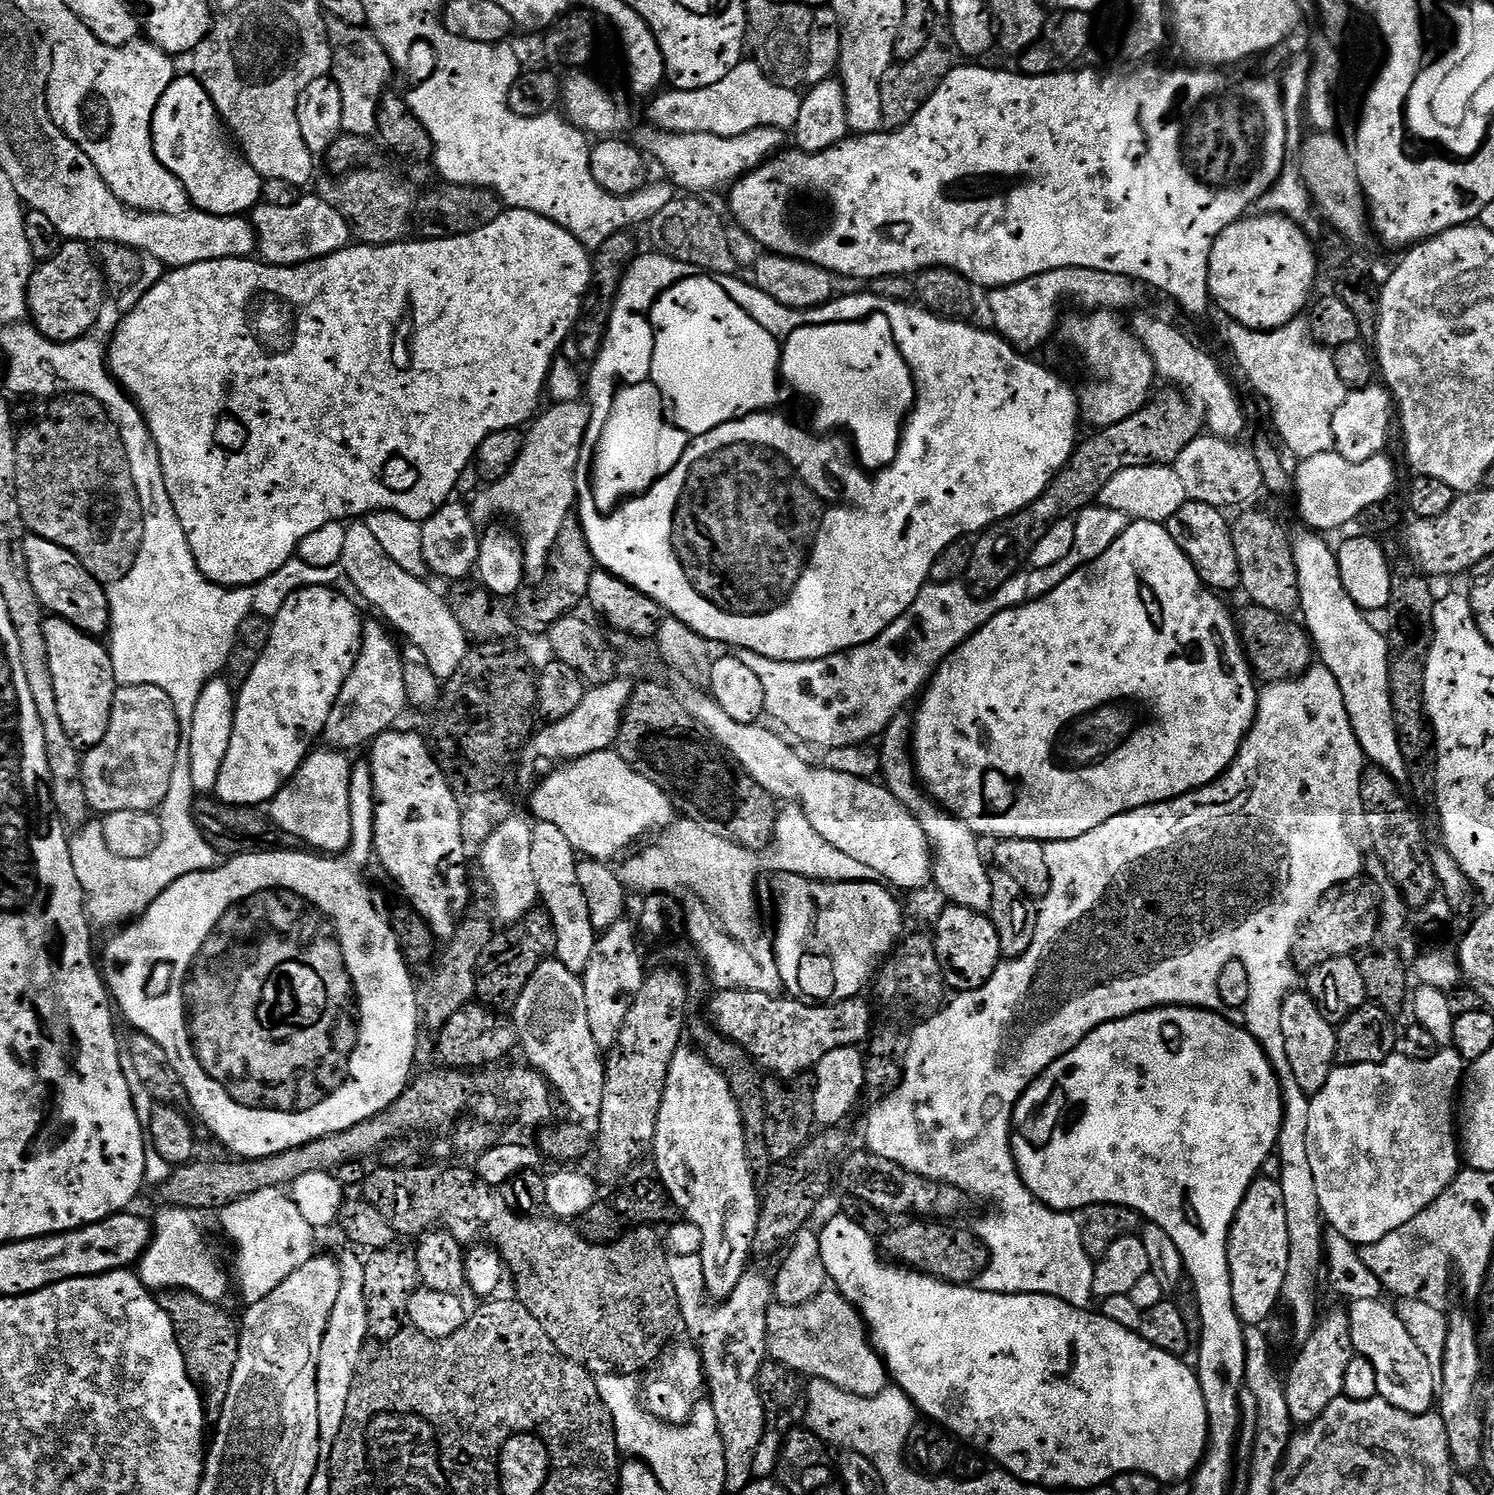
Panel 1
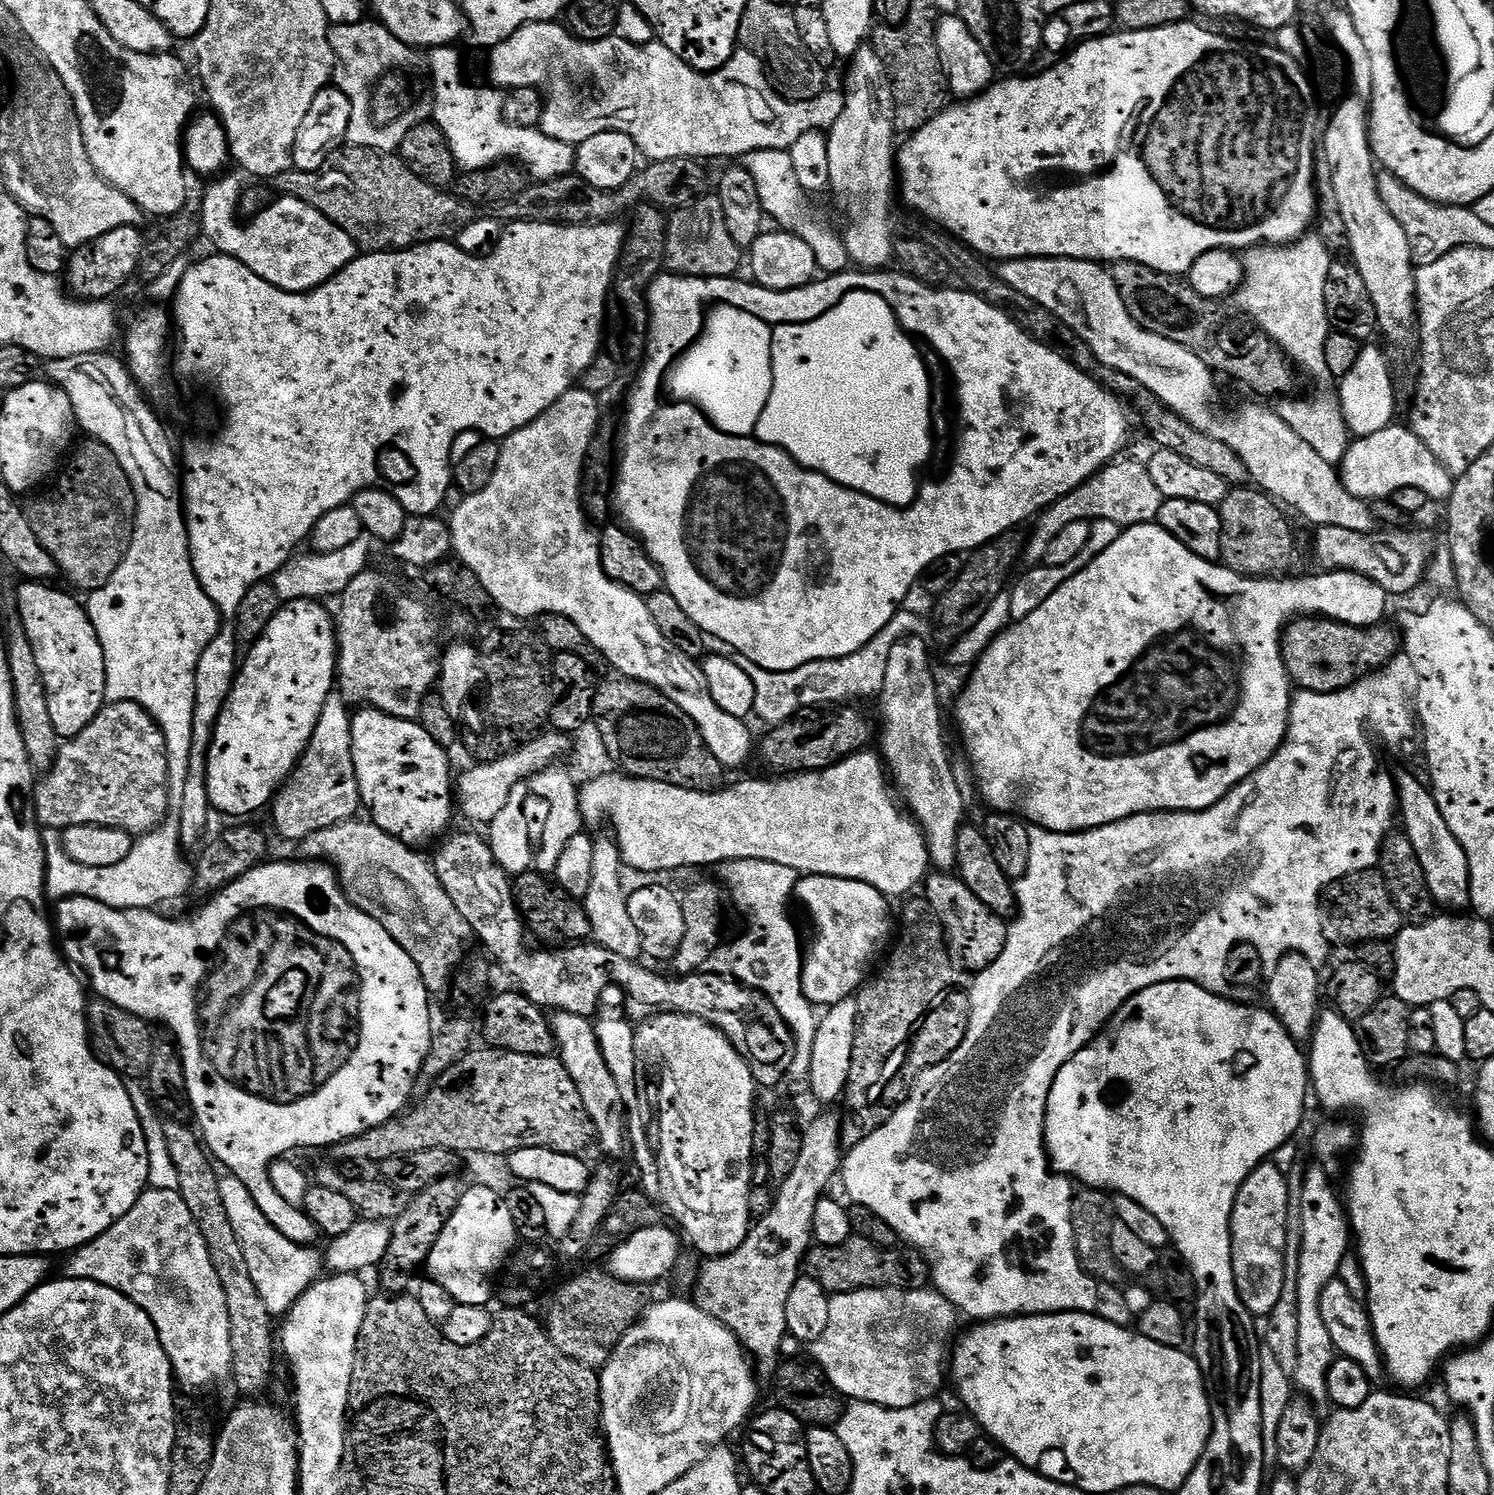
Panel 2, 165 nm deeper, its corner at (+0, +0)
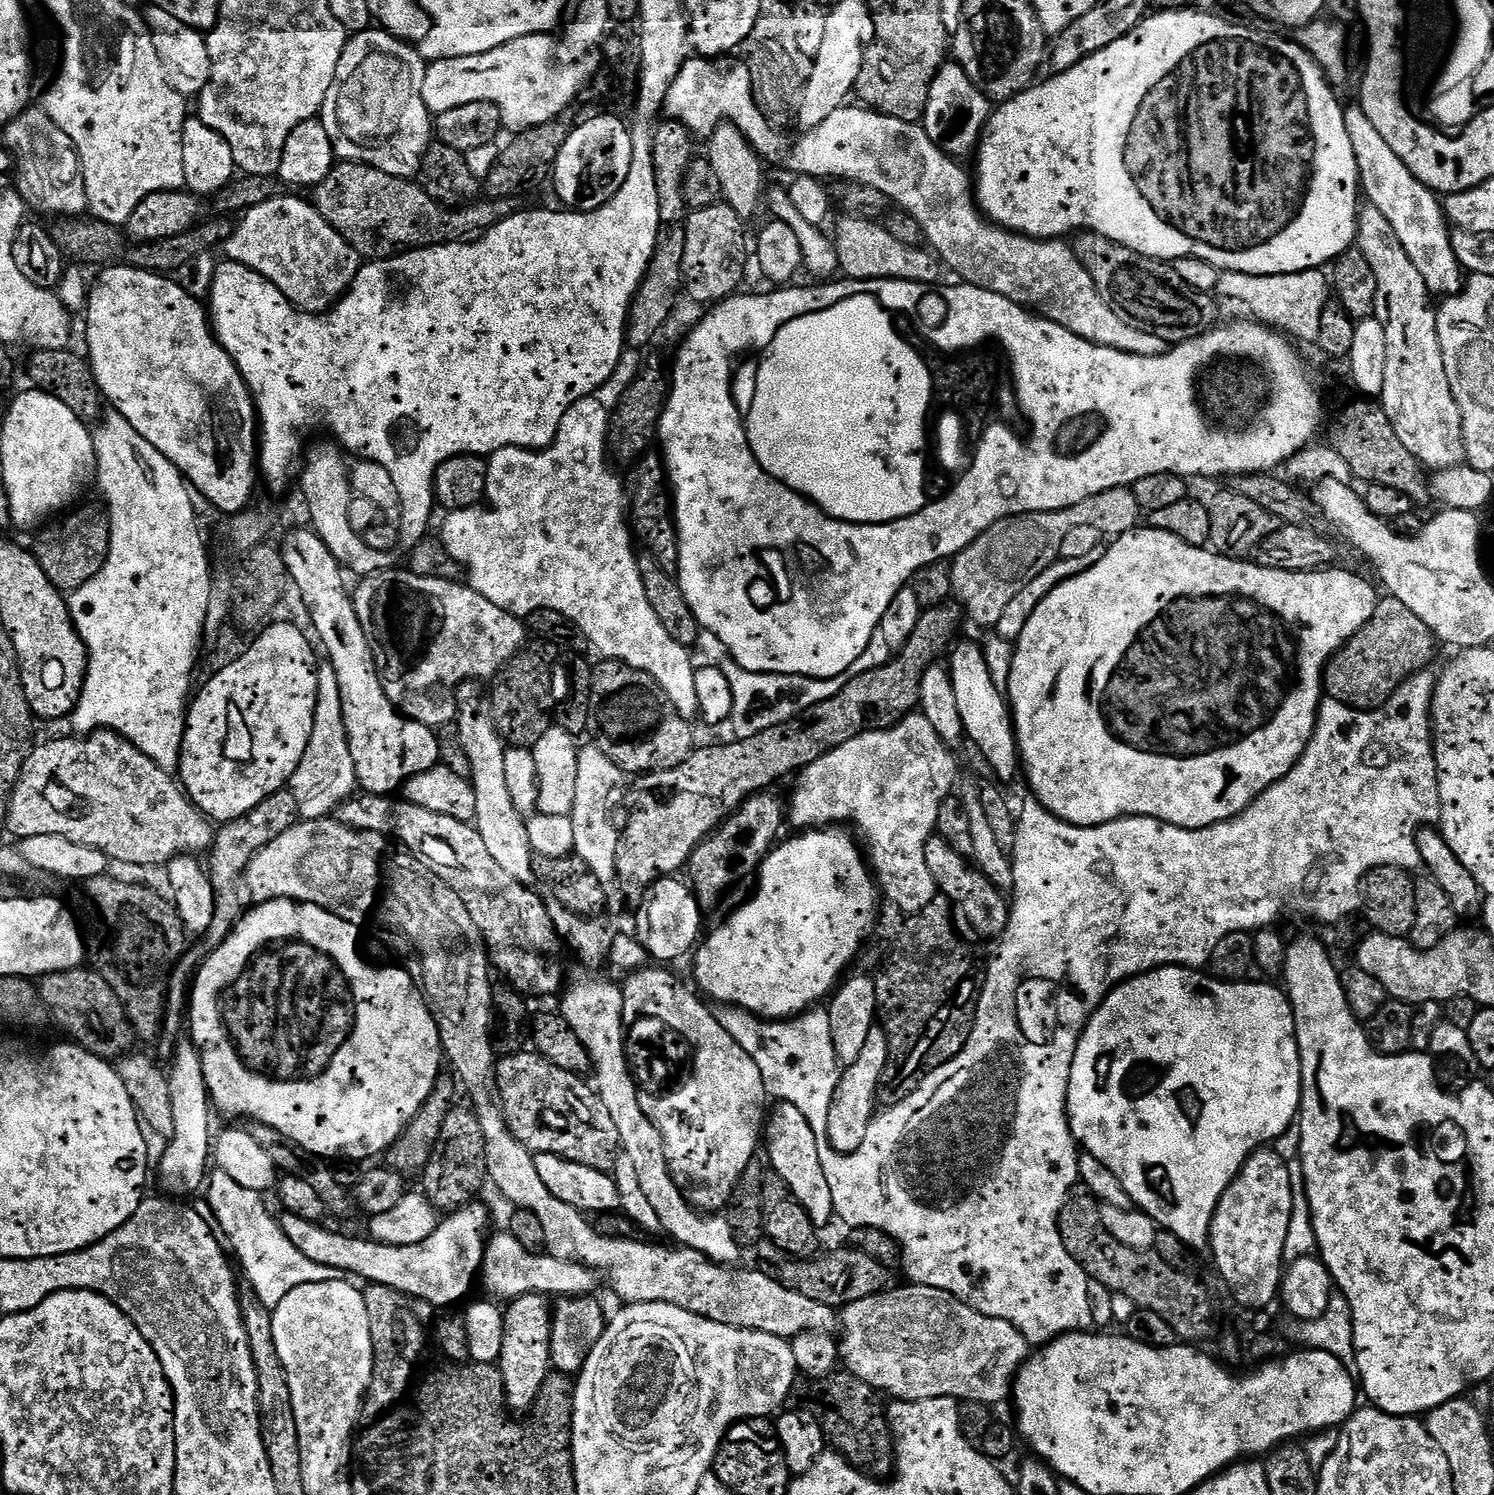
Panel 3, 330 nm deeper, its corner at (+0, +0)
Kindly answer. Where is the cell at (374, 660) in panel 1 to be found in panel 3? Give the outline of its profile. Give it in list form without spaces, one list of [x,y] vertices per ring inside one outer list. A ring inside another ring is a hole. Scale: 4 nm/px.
[[[391,570],[365,576],[354,588],[352,601],[362,622],[366,642],[374,654],[376,673],[380,676],[386,698],[409,720],[417,720],[427,728],[439,730],[443,724],[457,719],[456,690],[468,680],[488,682],[501,672],[525,647],[526,624],[519,616],[494,606],[490,598],[482,598],[471,586],[455,580],[422,578],[407,570]]]

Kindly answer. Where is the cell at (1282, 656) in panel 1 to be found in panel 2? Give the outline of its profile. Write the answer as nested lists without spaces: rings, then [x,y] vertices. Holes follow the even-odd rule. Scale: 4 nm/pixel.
[[[1300,618],[1289,623],[1284,629],[1282,647],[1284,650],[1284,665],[1288,671],[1293,685],[1305,692],[1341,692],[1344,688],[1359,682],[1363,676],[1370,676],[1373,672],[1390,663],[1402,648],[1402,640],[1392,628],[1387,628],[1387,623],[1381,622],[1371,626],[1358,624],[1340,624],[1336,620],[1327,618]]]

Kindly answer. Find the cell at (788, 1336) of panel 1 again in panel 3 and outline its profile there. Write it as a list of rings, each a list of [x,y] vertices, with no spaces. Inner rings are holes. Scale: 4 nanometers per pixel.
[[[905,1283],[905,1288],[893,1286],[870,1298],[847,1304],[838,1316],[838,1343],[843,1367],[877,1392],[887,1394],[892,1400],[925,1400],[926,1398],[954,1398],[958,1402],[982,1402],[997,1406],[1014,1392],[1016,1373],[1028,1361],[1030,1345],[1010,1322],[990,1318],[930,1286]]]

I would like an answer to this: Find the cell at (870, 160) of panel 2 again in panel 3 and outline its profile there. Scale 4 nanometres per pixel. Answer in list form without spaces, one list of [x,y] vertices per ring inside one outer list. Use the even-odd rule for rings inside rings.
[[[845,215],[845,220],[834,231],[834,243],[840,272],[850,280],[909,280],[919,284],[935,285],[940,276],[942,264],[931,251],[921,250],[911,244],[898,242],[883,223],[862,220]]]

